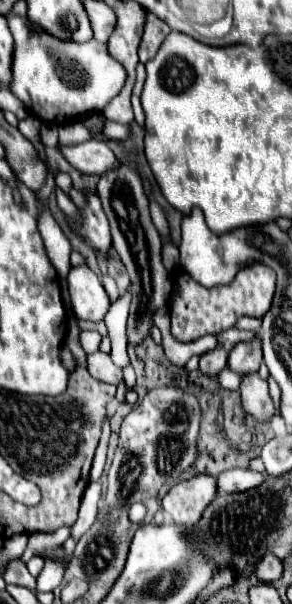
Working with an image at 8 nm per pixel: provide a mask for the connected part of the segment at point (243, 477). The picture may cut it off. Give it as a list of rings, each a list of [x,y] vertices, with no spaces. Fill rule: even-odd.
[[[249,468],[245,470],[227,470],[223,474],[219,474],[217,484],[219,484],[219,492],[245,492],[251,490],[255,486],[261,486],[265,482],[265,474],[261,472],[253,472]]]

